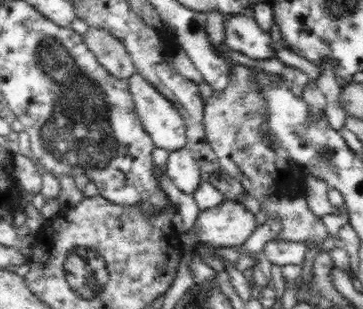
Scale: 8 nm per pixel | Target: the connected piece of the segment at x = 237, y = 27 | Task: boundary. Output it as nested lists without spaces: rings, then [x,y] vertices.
[[[225,16],[223,34],[224,42],[230,49],[256,60],[273,59],[278,47],[270,33],[263,31],[253,16]]]

